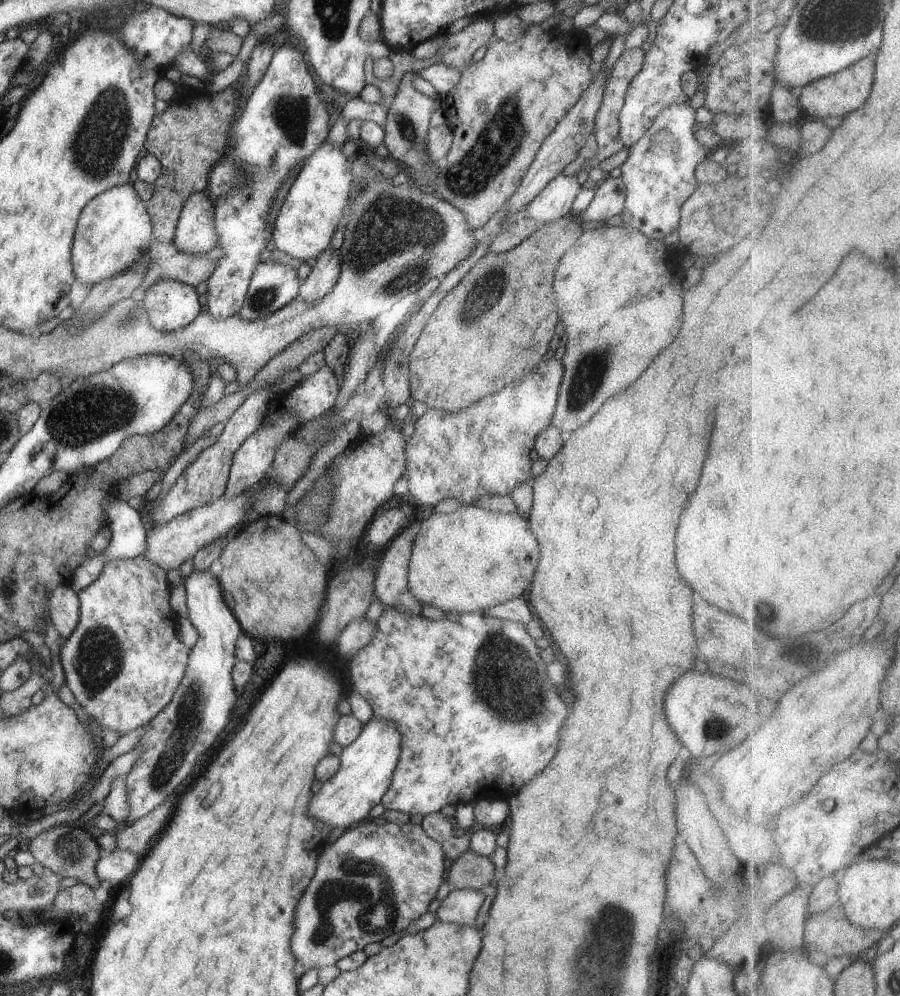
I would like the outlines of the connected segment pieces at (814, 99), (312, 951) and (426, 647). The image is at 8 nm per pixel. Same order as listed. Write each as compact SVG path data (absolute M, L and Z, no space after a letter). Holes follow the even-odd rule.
M870 57L860 60L843 72L816 80L802 88L800 96L803 108L814 118L823 118L824 120L835 116L846 118L852 112L860 109L862 104L866 104L866 100L872 94L874 80L876 80L876 60Z
M374 820L362 821L362 823L352 826L350 829L346 829L344 834L336 840L333 844L324 846L320 856L318 856L318 868L316 868L316 874L314 878L310 880L306 892L302 894L298 906L296 906L296 916L294 916L294 934L292 934L292 952L296 956L298 963L301 963L306 970L315 969L316 971L334 965L346 956L353 954L357 951L363 951L363 949L371 943L381 943L386 937L393 933L403 932L403 930L412 924L414 920L419 919L424 915L432 903L435 900L439 887L443 884L444 880L444 862L445 853L441 848L441 845L430 838L421 826L417 826L411 823L404 824L392 824L390 822L384 822L384 824L376 824Z
M390 608L384 610L375 624L375 630L375 636L370 644L349 660L348 674L350 674L352 690L360 693L370 704L374 711L374 718L394 722L395 728L402 736L399 762L393 773L390 787L381 801L386 810L397 810L409 815L420 814L426 817L433 813L440 813L444 806L456 807L460 804L476 803L483 799L508 800L512 794L518 793L524 784L534 780L548 766L548 762L552 760L560 744L560 728L570 710L560 698L560 694L556 692L556 684L548 678L546 662L540 656L536 640L528 634L523 623L494 620L492 616L480 616L480 612L468 612L462 616L458 612L448 612L444 620L432 622L432 620L426 620L421 614L412 615L403 609ZM490 710L498 712L500 720L490 720Z

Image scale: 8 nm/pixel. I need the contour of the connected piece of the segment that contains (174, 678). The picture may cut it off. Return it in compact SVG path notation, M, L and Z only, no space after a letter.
M142 556L134 559L115 559L109 561L103 567L100 576L96 578L95 582L77 593L79 599L79 624L76 630L72 632L72 635L66 639L66 644L64 644L60 654L62 667L64 668L65 686L72 692L78 705L84 709L89 719L95 720L102 730L112 730L118 738L132 732L132 730L136 730L136 728L148 725L172 701L188 665L189 649L179 640L175 632L178 616L169 604L172 586L169 584L167 576L166 570Z

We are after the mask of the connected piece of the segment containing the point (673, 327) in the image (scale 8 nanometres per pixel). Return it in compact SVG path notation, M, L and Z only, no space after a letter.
M625 225L586 230L576 245L562 256L554 272L553 289L568 338L562 358L565 372L551 423L553 427L567 435L586 424L600 410L606 398L628 388L652 364L652 360L674 342L682 326L684 273L674 251L667 250L662 241L647 238Z

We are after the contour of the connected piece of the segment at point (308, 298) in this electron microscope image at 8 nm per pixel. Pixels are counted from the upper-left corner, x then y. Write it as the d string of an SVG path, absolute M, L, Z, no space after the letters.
M329 248L316 261L308 278L301 282L298 295L298 299L310 303L312 307L334 289L341 266L338 250Z

